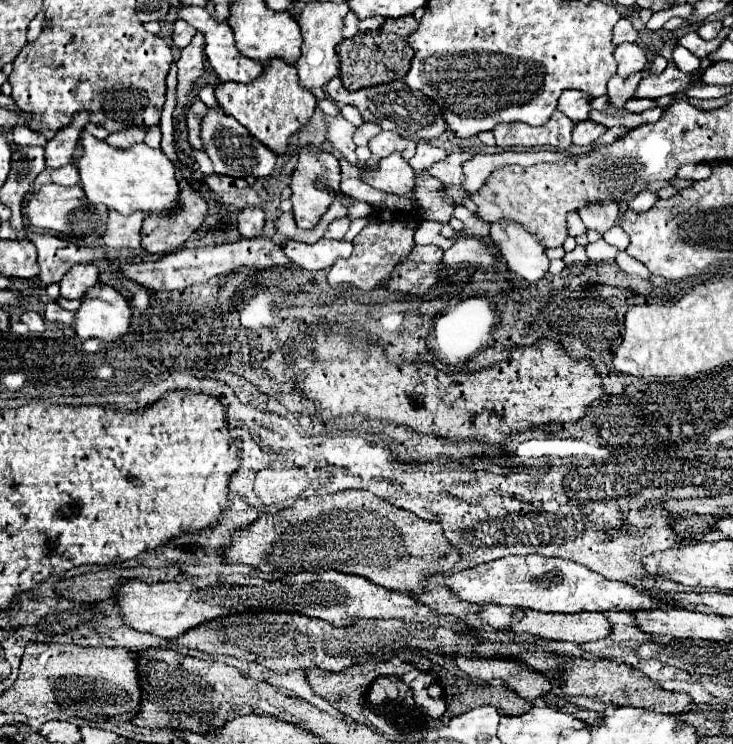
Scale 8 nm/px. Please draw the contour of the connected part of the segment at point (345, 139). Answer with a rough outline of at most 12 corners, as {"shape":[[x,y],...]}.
{"shape":[[326,115],[328,141],[358,165],[352,141],[356,127],[342,115]]}

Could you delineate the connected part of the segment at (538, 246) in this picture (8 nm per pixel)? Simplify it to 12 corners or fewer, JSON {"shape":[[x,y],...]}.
{"shape":[[512,221],[492,225],[508,269],[536,283],[548,273],[546,247]]}

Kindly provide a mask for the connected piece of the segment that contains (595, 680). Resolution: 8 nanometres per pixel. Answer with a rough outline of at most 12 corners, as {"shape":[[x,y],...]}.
{"shape":[[572,659],[560,689],[616,707],[678,715],[692,699],[624,663]]}

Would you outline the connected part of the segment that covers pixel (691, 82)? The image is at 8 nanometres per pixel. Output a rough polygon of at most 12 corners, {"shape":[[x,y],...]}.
{"shape":[[674,63],[640,81],[636,97],[658,99],[702,87],[696,73]]}

